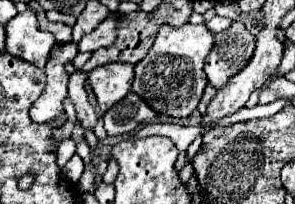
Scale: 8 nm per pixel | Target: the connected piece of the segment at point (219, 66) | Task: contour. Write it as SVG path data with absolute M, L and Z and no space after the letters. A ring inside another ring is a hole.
M233 21L229 29L215 35L215 45L205 59L203 71L209 85L223 89L227 81L239 73L253 57L255 37L243 21Z

